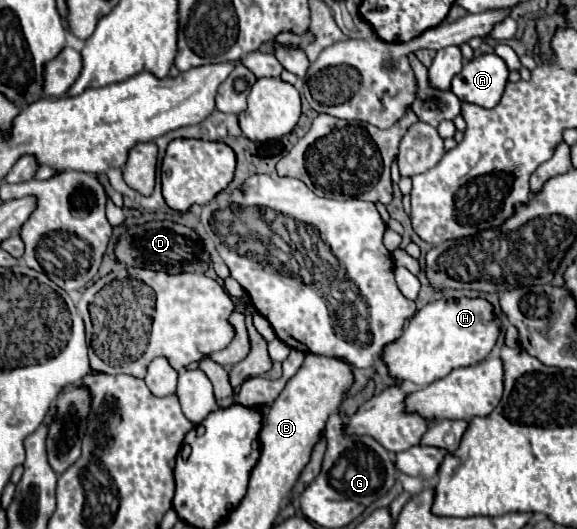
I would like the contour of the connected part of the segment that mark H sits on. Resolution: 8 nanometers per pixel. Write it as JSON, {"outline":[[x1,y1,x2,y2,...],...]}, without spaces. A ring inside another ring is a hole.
{"outline":[[442,298,420,308,408,322,402,336,382,350,388,374,396,380,410,380,428,386,444,378,454,368,474,366,494,348,500,336,500,320,494,316,490,302,482,298]]}

